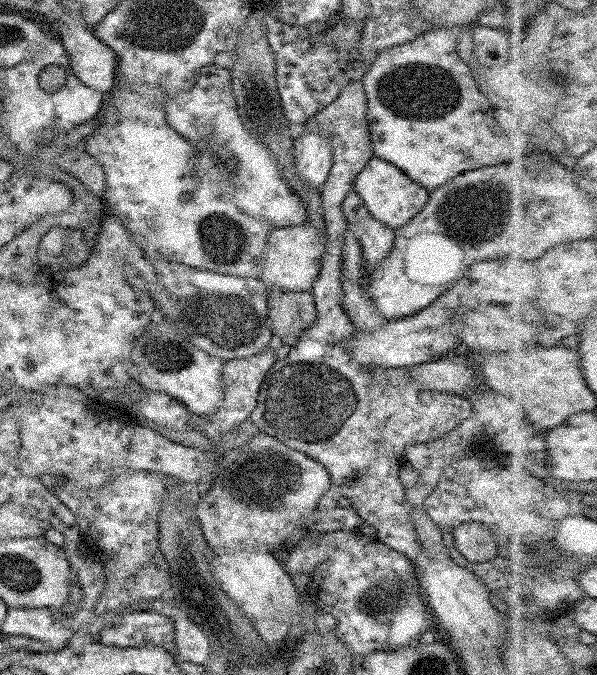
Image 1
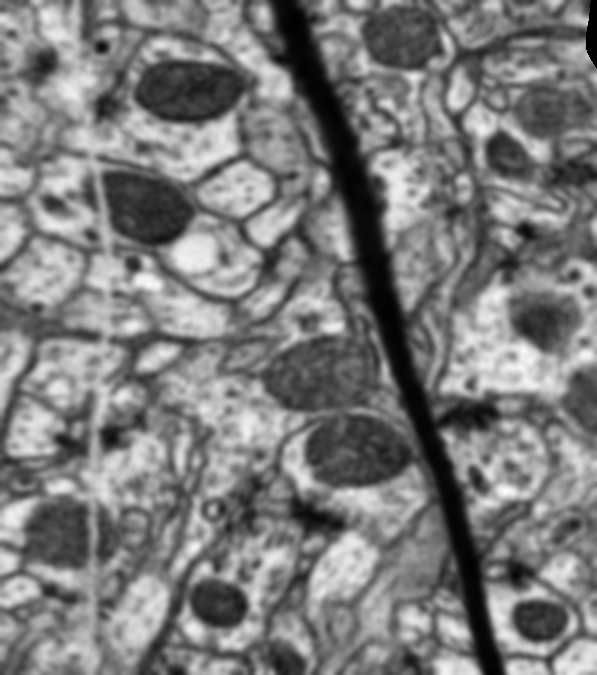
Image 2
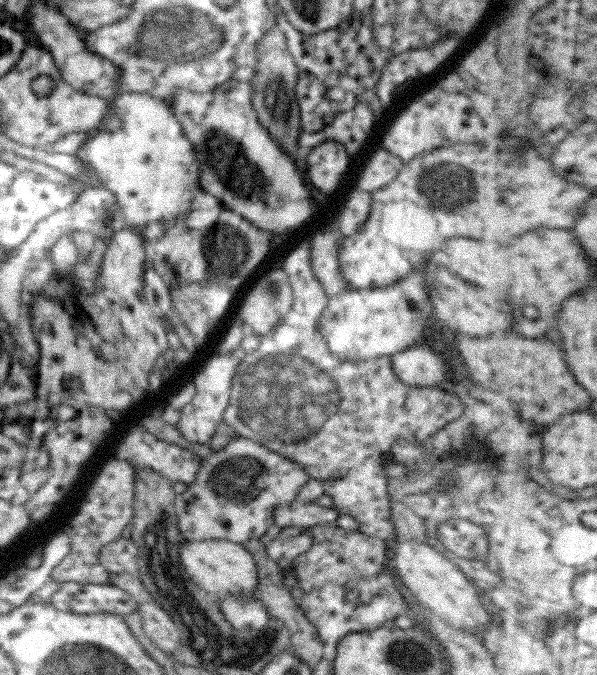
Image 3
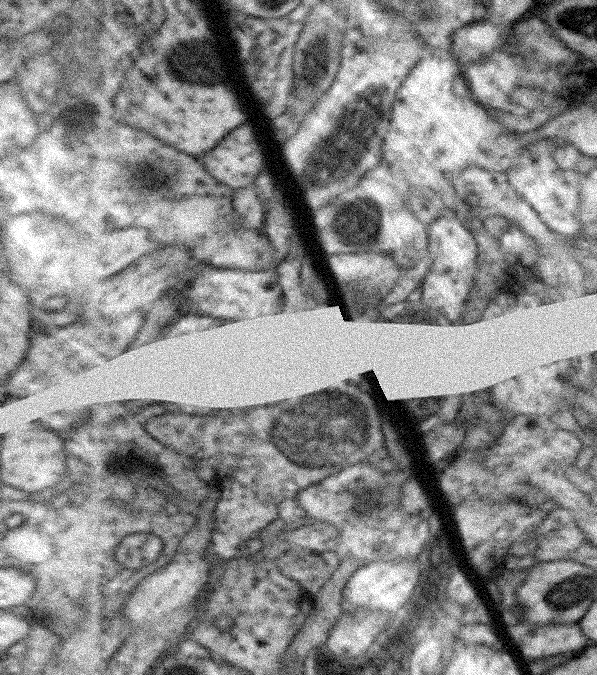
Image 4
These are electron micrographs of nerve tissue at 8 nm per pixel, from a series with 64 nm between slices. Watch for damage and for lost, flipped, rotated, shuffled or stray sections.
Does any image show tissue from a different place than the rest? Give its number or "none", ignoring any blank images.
none

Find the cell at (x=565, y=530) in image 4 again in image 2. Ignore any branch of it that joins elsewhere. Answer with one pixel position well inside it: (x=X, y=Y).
(x=567, y=572)

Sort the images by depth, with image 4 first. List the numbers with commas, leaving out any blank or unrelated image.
4, 3, 1, 2

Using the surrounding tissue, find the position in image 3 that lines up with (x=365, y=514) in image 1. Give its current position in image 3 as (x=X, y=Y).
(x=345, y=508)

